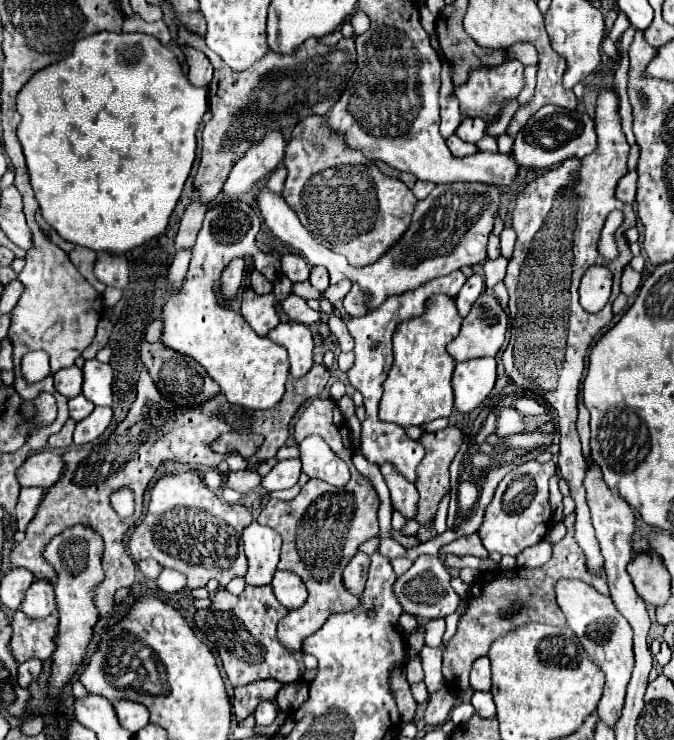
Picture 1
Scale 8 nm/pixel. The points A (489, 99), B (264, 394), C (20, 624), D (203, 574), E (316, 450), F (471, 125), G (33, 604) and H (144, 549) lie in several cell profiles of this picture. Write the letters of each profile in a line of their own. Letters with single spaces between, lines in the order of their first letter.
A
B
C
D H
E
F
G

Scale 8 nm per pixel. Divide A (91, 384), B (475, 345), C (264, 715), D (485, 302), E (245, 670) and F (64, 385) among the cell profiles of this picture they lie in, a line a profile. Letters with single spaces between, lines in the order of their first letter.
A
B D
C
E
F

